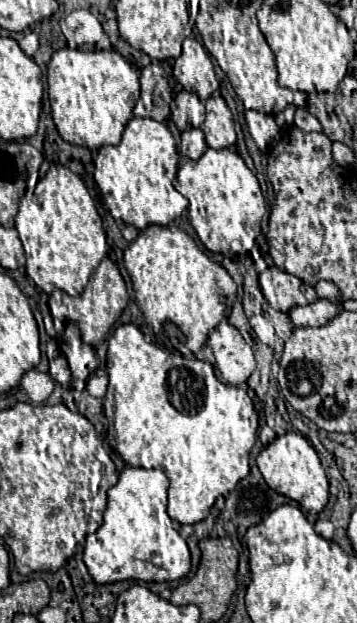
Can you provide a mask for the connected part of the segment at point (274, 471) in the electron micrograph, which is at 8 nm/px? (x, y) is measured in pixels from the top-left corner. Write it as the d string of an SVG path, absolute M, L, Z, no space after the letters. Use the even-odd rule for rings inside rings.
M286 432L284 436L278 436L274 442L270 442L268 446L262 448L262 452L256 458L256 464L258 464L266 484L272 490L296 500L310 514L318 514L326 506L328 496L330 496L326 472L320 464L316 450L312 448L312 444L302 434Z

